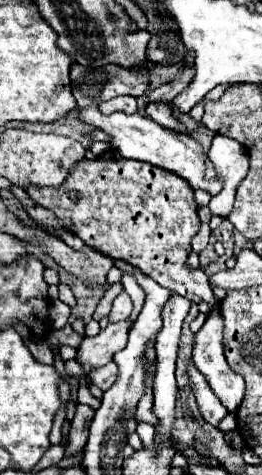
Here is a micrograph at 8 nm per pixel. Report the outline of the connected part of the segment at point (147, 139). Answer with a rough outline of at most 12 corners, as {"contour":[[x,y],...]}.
{"contour":[[135,112],[79,120],[103,130],[123,158],[149,162],[211,196],[221,190],[207,152],[187,134]]}

